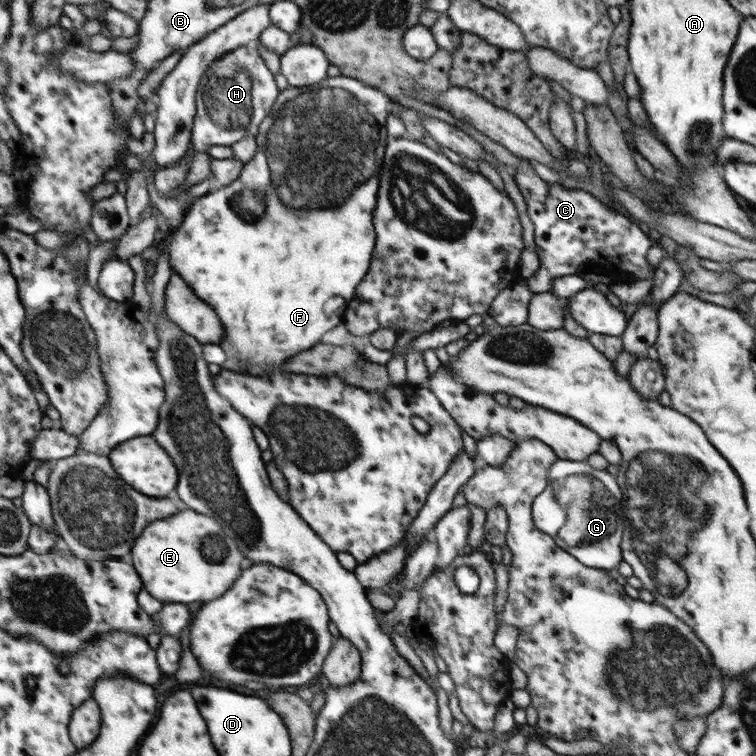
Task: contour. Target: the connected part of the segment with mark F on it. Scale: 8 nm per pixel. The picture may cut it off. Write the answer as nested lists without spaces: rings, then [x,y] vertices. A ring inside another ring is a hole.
[[[342,74],[336,77],[327,76],[320,82],[310,86],[290,87],[280,91],[277,101],[272,106],[268,116],[260,124],[259,133],[255,136],[257,142],[256,152],[251,160],[242,167],[238,178],[228,186],[223,186],[213,193],[207,192],[200,198],[196,198],[195,203],[186,213],[182,225],[170,238],[168,254],[170,254],[170,266],[173,272],[178,273],[192,287],[192,290],[195,290],[197,297],[212,306],[220,317],[220,322],[224,322],[224,341],[222,341],[222,344],[229,342],[233,347],[235,351],[233,358],[236,358],[245,368],[245,370],[238,370],[238,372],[262,378],[266,378],[274,372],[280,372],[278,366],[286,358],[294,356],[294,354],[298,354],[302,350],[313,348],[314,344],[328,330],[332,330],[340,322],[343,323],[343,314],[347,307],[346,302],[355,295],[356,287],[367,276],[373,258],[376,238],[373,213],[377,203],[378,182],[380,182],[378,174],[382,170],[382,158],[384,158],[388,136],[390,135],[386,129],[386,122],[390,115],[389,104],[391,100],[381,90]],[[334,296],[342,296],[345,303],[342,308],[338,309],[340,312],[328,316],[324,312],[324,304],[326,304],[326,300],[330,300]]]

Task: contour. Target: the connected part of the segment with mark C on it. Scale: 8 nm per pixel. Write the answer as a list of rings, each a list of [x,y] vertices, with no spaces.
[[[528,163],[522,164],[518,170],[513,171],[513,178],[515,178],[515,182],[524,197],[526,202],[526,208],[528,216],[531,218],[532,222],[534,223],[534,236],[535,236],[535,244],[537,248],[537,253],[540,259],[540,267],[539,269],[530,277],[526,278],[526,282],[528,283],[529,289],[533,293],[540,293],[540,292],[548,292],[553,289],[553,282],[560,278],[561,276],[570,276],[576,275],[579,272],[579,268],[581,266],[588,266],[589,268],[595,268],[595,272],[600,274],[605,274],[606,276],[610,276],[609,283],[620,283],[620,282],[629,282],[633,280],[646,280],[647,278],[651,278],[655,273],[655,268],[648,262],[647,254],[649,248],[652,246],[650,242],[649,236],[644,233],[638,225],[632,223],[628,217],[623,214],[618,213],[616,210],[612,210],[610,207],[607,207],[605,204],[600,202],[600,199],[593,194],[590,194],[588,191],[582,189],[566,189],[562,187],[559,183],[550,184],[545,182],[544,180],[538,177],[536,170],[532,167],[532,165]]]

